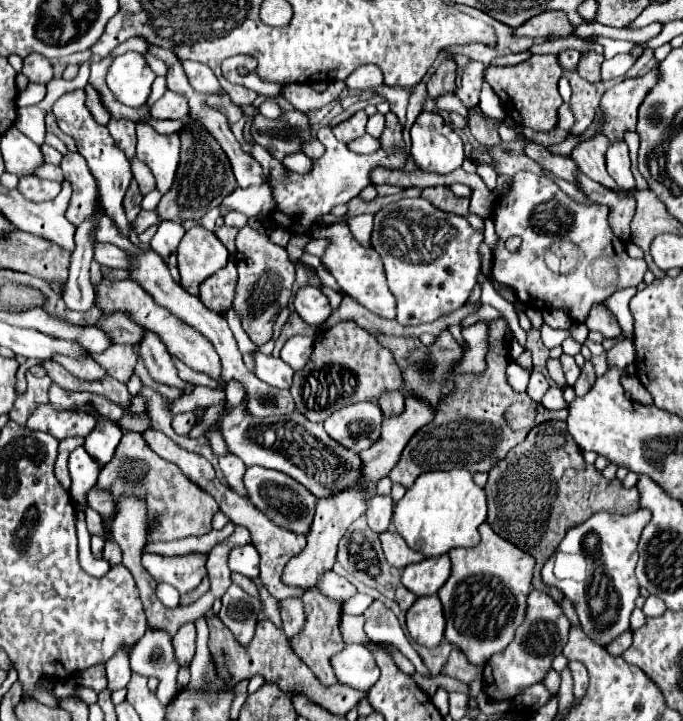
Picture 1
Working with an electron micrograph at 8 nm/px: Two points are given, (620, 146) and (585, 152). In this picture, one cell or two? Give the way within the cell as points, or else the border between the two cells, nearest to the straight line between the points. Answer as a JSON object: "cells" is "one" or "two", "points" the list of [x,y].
{"cells":"two","points":[[611,142],[608,152],[605,154],[606,169],[610,177],[623,190],[628,190],[629,192]]}

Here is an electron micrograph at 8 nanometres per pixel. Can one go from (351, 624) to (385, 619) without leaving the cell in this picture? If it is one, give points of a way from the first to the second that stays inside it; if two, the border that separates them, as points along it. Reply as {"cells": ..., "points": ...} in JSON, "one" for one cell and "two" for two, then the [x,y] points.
{"cells":"two","points":[[363,615],[365,619],[364,629],[366,635],[374,642],[374,645]]}

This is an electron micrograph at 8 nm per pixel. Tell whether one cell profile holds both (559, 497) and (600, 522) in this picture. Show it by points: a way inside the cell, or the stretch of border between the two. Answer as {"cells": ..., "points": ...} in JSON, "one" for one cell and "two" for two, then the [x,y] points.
{"cells":"two","points":[[552,557],[556,549],[561,545],[566,533],[572,527],[587,521],[594,513],[605,511],[630,516],[630,513],[635,513],[639,508]]}

